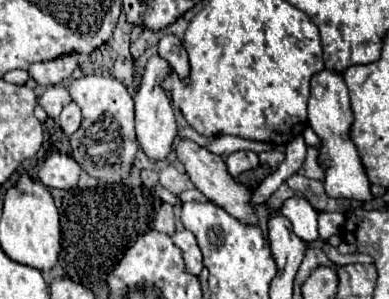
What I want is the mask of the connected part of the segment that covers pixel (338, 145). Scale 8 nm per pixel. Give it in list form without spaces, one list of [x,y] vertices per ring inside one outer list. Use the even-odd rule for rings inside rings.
[[[321,71],[311,79],[311,97],[309,97],[309,125],[321,137],[319,149],[319,163],[325,169],[325,193],[333,199],[347,199],[347,201],[371,201],[371,181],[365,177],[365,167],[361,165],[361,157],[357,157],[357,147],[349,141],[349,125],[353,125],[353,111],[349,109],[349,91],[339,73]]]

